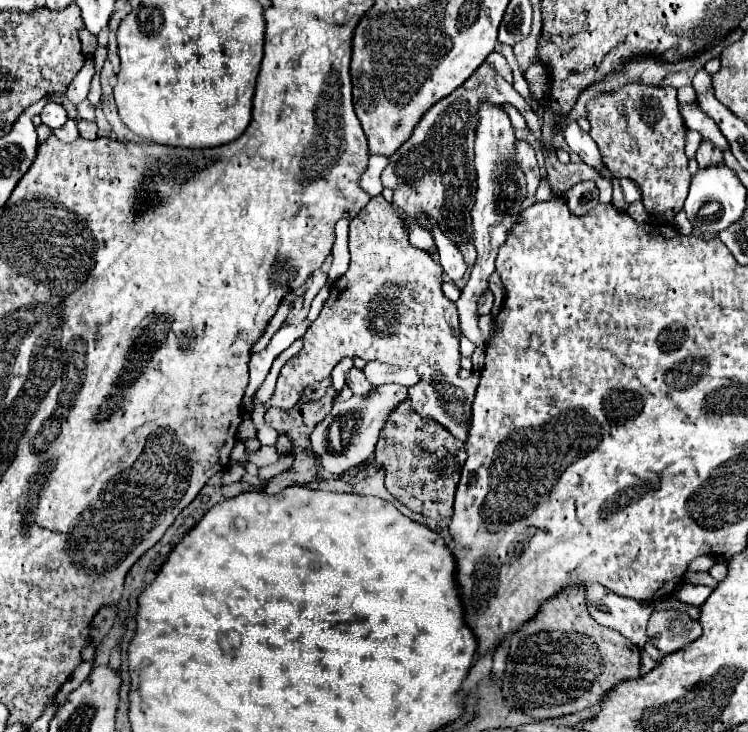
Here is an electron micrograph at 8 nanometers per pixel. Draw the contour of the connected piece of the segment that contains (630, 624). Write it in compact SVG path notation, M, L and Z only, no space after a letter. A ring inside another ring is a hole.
M600 584L586 586L586 602L592 618L598 624L618 630L624 638L640 648L648 642L646 624L654 612L650 602L634 602L632 598L622 598Z

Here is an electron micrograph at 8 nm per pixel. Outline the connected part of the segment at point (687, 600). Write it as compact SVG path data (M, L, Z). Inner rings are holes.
M682 582L678 586L678 590L674 590L674 596L684 602L684 604L692 604L692 606L702 606L706 602L706 598L712 594L712 588L708 586L702 586L702 584L688 584L688 582Z

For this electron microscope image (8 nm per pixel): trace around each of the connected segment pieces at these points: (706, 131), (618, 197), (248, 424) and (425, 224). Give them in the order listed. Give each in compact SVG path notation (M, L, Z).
M698 104L682 106L680 112L682 112L682 116L684 116L684 124L688 126L688 130L700 132L704 140L710 140L712 146L718 146L722 152L730 150L730 144L728 144L728 140L722 136L722 132L720 132L720 128L716 126L716 122L714 122L712 118L708 118L708 116L698 108Z
M597 170L602 176L609 178L613 185L612 201L611 203L619 210L627 210L629 204L625 201L622 189L620 188L619 180L614 178L608 170Z
M243 419L238 428L238 439L249 439L256 437L256 430L250 419Z
M422 214L418 224L434 236L434 242L436 242L438 254L440 254L440 266L442 266L444 273L446 273L453 282L460 280L467 270L460 248L446 236L446 232L444 232L432 218L426 218L426 216Z

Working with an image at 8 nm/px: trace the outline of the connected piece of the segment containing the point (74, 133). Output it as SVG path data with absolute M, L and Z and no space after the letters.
M68 120L62 128L54 130L54 136L60 138L62 142L72 142L78 138L78 128L76 128L76 120Z

